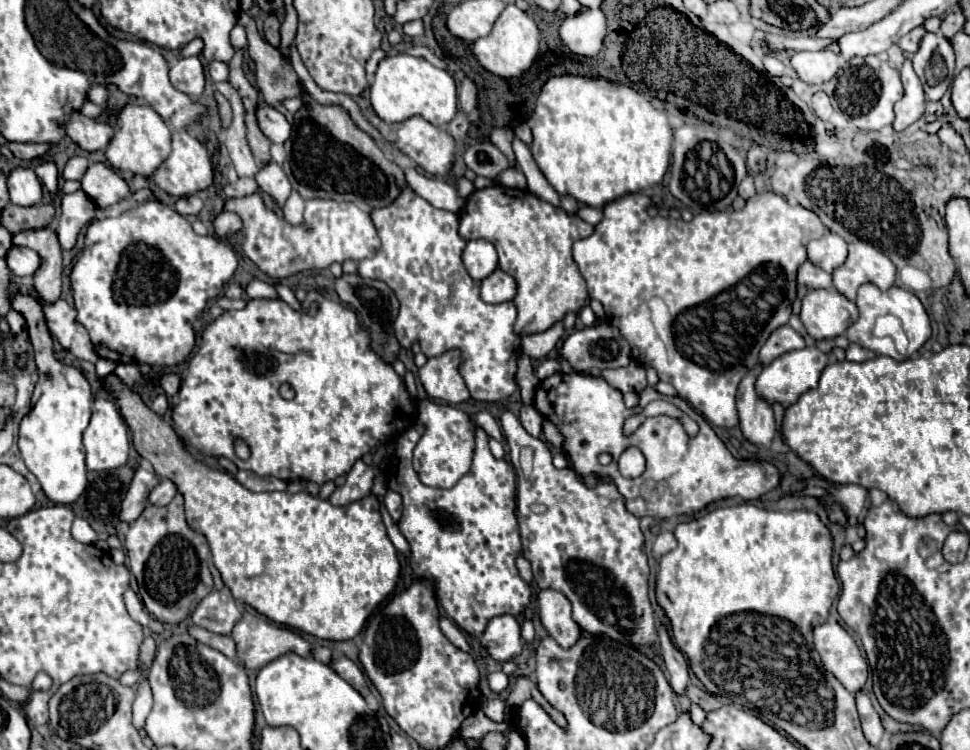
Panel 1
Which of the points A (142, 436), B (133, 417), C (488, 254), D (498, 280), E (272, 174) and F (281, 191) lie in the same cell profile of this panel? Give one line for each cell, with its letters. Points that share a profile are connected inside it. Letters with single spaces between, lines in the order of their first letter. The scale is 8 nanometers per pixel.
A B
C
D
E F

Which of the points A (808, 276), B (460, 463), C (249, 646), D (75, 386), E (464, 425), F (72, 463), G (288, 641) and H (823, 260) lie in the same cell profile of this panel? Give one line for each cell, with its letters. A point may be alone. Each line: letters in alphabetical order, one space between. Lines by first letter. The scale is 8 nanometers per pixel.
A
B E
C G
D F
H

